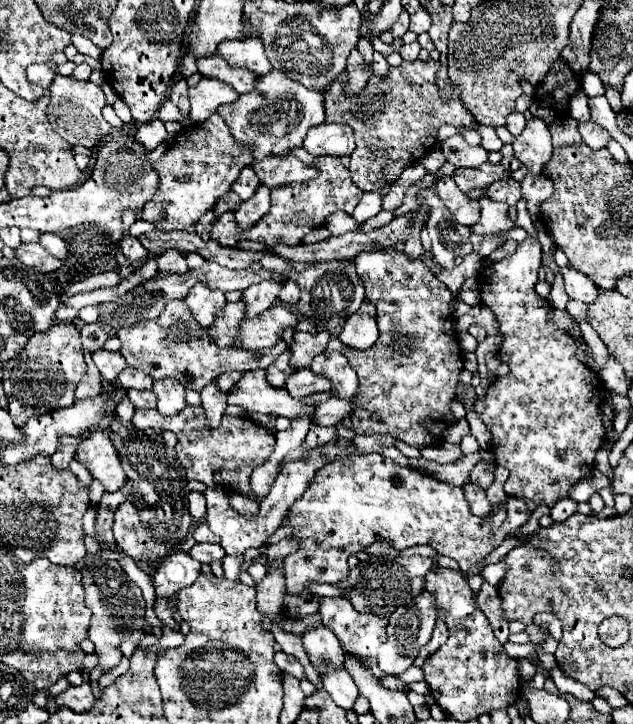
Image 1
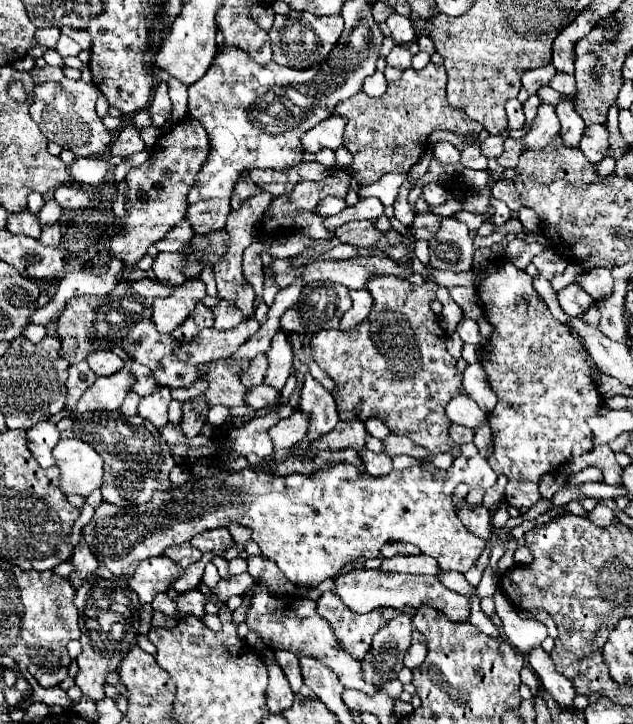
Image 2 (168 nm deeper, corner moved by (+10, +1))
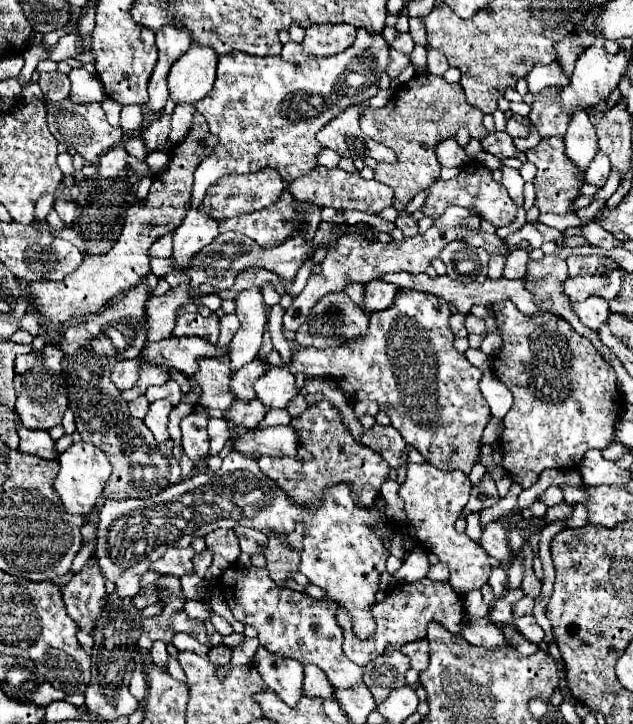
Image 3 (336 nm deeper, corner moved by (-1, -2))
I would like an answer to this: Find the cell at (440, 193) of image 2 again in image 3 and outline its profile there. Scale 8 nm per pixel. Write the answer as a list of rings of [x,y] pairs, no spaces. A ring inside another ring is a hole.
[[[470,162],[470,164],[466,164],[464,166],[464,172],[472,172],[474,176],[472,178],[468,178],[468,180],[472,180],[472,182],[468,182],[466,178],[452,178],[452,180],[448,180],[448,182],[444,182],[444,180],[436,180],[430,188],[428,188],[428,198],[426,198],[426,210],[424,210],[424,214],[426,216],[432,216],[432,218],[438,218],[444,210],[446,210],[446,206],[450,206],[450,204],[458,204],[458,206],[466,206],[468,210],[472,210],[474,214],[478,214],[480,218],[486,218],[486,220],[490,220],[496,228],[500,228],[500,226],[508,226],[512,220],[514,220],[514,200],[508,196],[508,192],[506,192],[506,188],[500,184],[500,182],[494,182],[492,180],[492,172],[486,168],[486,166],[482,166],[482,164],[476,164],[476,162]]]

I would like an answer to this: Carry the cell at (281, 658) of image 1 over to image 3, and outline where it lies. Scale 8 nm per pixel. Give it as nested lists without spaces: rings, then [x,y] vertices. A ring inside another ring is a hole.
[[[304,664],[304,696],[332,698],[332,686],[326,674],[314,664]]]

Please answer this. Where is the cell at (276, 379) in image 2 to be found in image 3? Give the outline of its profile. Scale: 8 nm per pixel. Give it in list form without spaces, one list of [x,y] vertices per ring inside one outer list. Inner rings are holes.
[[[286,364],[270,366],[262,378],[258,378],[256,398],[264,402],[266,410],[270,408],[286,408],[286,404],[298,394],[296,376],[288,370]]]

